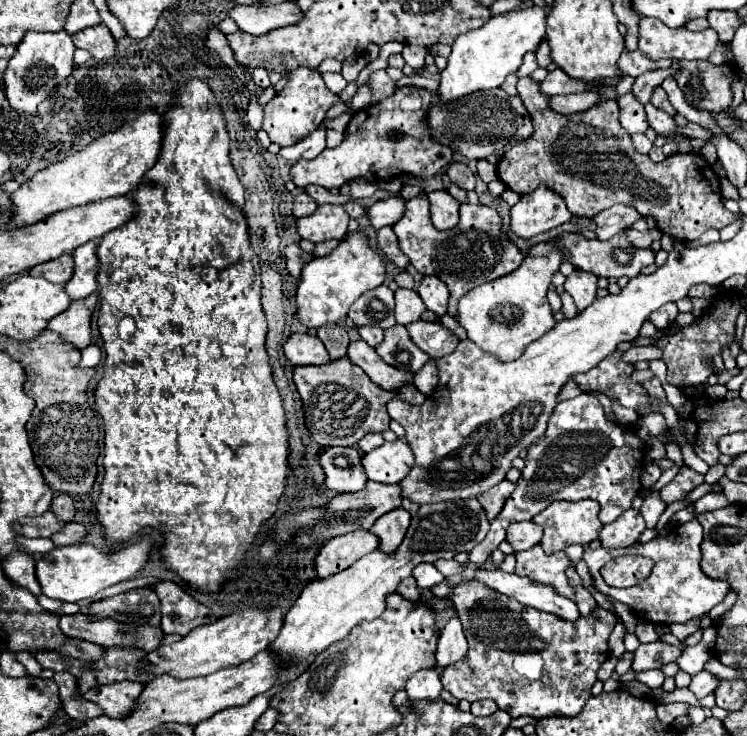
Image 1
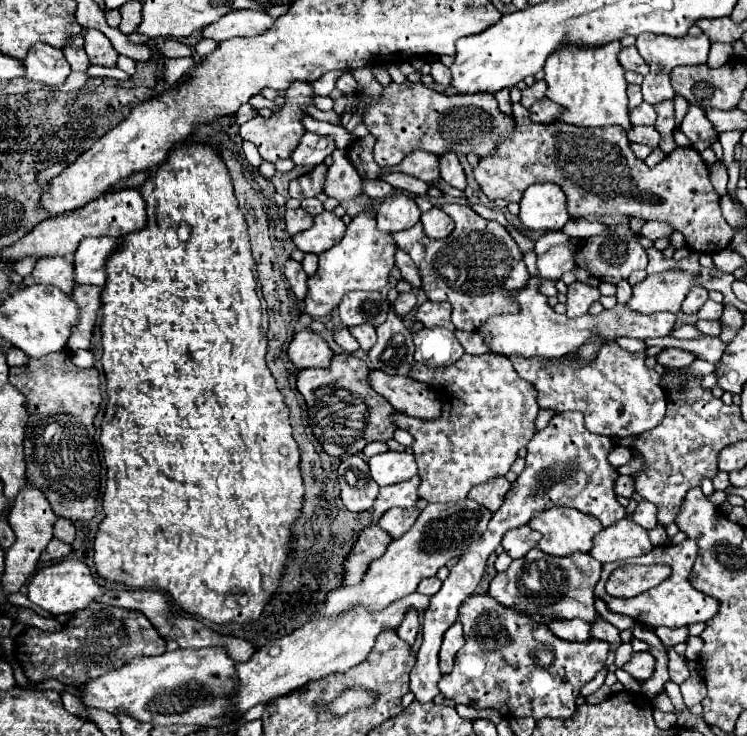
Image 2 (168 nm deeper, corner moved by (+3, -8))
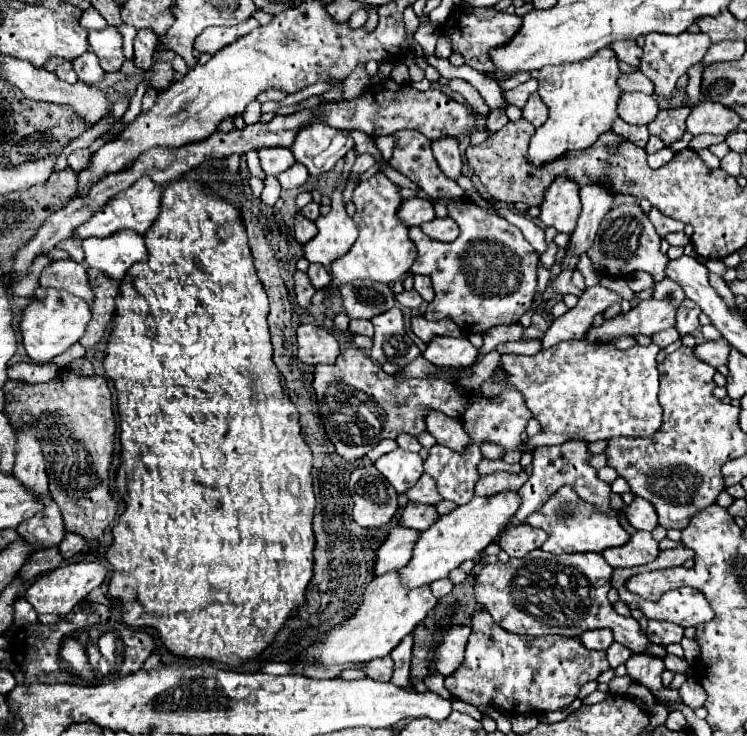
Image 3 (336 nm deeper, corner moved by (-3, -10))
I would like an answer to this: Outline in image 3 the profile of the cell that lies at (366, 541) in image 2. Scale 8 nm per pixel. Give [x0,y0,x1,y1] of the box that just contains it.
[373,526,419,578]

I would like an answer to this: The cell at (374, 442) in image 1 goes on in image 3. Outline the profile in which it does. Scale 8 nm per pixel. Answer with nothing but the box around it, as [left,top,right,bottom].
[367,440,397,462]

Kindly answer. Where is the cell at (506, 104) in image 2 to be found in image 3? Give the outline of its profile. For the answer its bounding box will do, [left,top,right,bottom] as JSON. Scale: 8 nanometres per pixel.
[487,108,509,134]

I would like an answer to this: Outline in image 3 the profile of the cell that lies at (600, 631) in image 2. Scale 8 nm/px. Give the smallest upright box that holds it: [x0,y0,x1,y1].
[607,642,631,668]

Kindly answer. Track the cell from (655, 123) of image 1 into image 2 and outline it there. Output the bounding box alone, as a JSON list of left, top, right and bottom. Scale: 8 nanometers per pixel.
[629,102,655,126]

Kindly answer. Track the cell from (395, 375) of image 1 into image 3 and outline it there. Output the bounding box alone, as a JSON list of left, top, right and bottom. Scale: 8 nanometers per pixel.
[427,410,469,452]

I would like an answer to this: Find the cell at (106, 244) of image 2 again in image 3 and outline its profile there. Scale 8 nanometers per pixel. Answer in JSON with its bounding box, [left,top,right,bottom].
[83,230,147,280]

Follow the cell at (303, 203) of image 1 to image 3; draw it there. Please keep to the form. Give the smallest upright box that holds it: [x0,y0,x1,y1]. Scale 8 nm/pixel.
[295,214,317,244]

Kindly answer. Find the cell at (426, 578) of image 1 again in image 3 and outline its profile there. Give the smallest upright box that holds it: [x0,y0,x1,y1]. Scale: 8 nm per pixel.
[429,578,453,600]

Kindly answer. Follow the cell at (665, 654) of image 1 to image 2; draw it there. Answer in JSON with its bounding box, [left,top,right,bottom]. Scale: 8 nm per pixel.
[623,652,655,682]

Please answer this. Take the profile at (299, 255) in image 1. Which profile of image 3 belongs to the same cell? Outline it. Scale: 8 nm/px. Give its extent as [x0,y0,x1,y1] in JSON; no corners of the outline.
[295,270,317,308]

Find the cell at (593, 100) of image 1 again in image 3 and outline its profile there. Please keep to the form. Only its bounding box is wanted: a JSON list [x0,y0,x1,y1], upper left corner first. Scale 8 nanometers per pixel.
[523,94,547,128]

